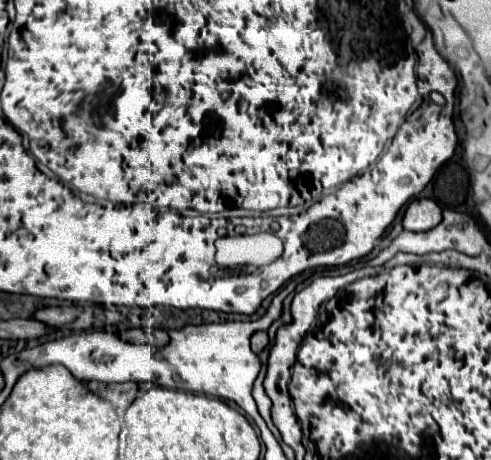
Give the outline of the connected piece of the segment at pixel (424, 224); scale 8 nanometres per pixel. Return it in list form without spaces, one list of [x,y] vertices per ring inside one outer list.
[[[414,199],[404,213],[402,219],[402,227],[406,231],[428,231],[432,227],[438,225],[438,221],[442,219],[440,215],[440,207],[432,201],[432,199]]]

